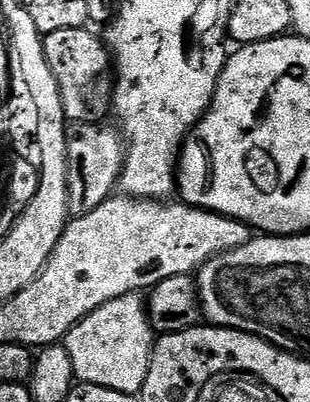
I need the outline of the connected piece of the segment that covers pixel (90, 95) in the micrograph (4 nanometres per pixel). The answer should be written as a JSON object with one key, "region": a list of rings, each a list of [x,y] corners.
{"region":[[[92,28],[51,31],[44,34],[45,58],[59,83],[65,120],[69,123],[97,123],[111,109],[113,81],[111,54],[106,42],[92,33]]]}

